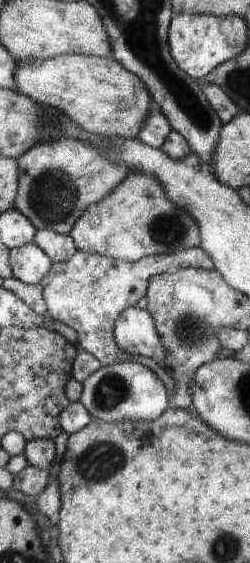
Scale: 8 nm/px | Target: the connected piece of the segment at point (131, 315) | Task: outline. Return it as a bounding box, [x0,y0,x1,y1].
[115,306,166,366]

